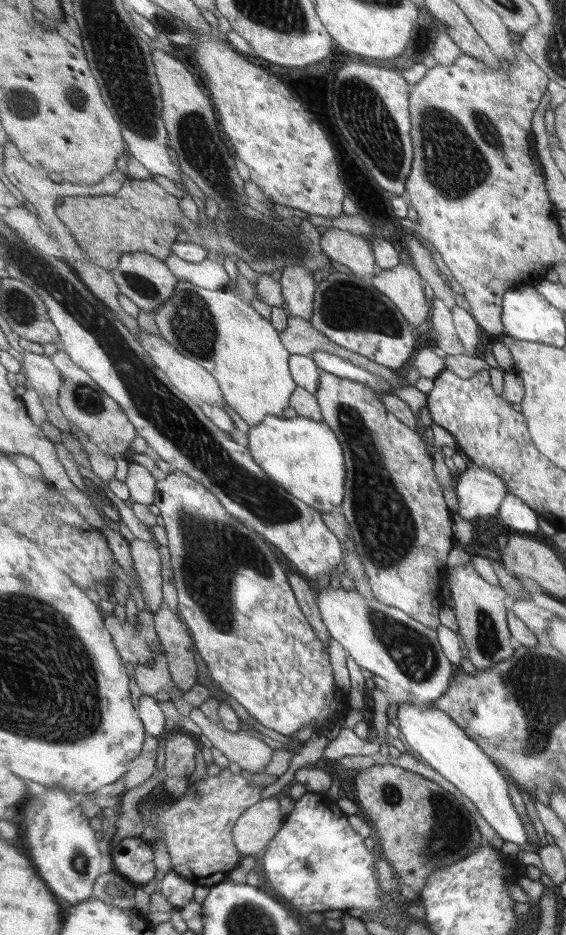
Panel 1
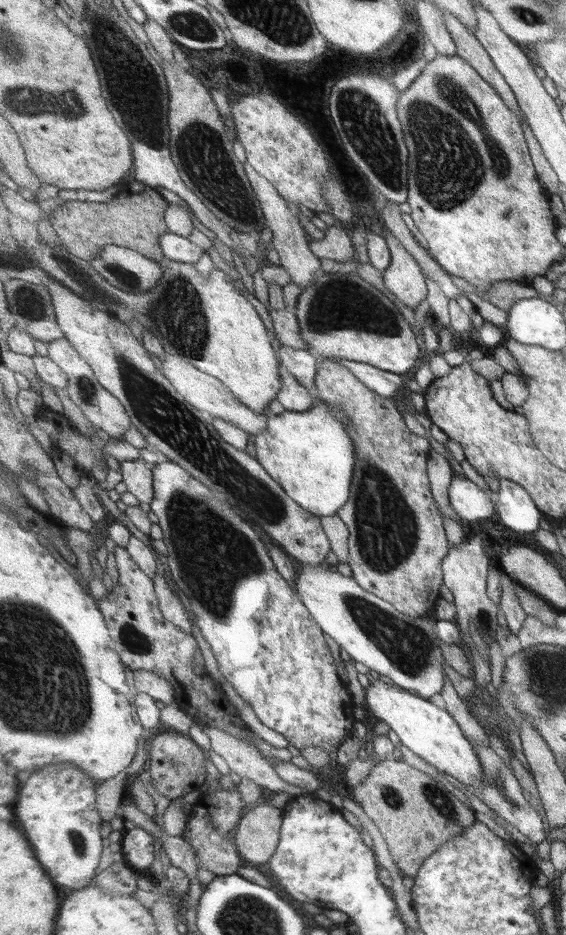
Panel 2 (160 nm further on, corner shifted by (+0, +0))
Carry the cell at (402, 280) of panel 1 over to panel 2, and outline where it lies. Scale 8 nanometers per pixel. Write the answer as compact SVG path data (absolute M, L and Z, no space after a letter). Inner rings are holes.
M389 229L386 231L384 238L392 254L392 263L382 272L383 282L398 300L414 310L428 298L426 274L406 245Z

